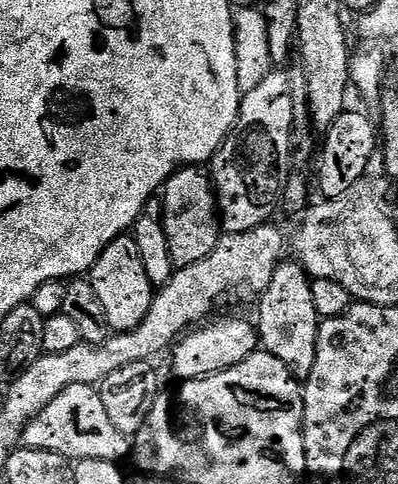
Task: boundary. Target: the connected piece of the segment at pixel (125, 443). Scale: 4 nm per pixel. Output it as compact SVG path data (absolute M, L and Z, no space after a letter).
M71 385L66 387L66 391L62 391L62 395L58 395L58 399L51 401L40 414L32 418L28 422L28 426L24 428L22 434L22 445L26 449L41 449L42 451L54 451L58 455L68 458L69 462L75 463L78 461L85 461L86 459L102 459L103 461L114 461L117 463L123 462L123 457L127 458L130 453L130 438L122 435L122 431L118 431L118 427L114 427L114 423L110 420L110 415L106 415L106 403L102 403L100 398L99 388L91 385Z

